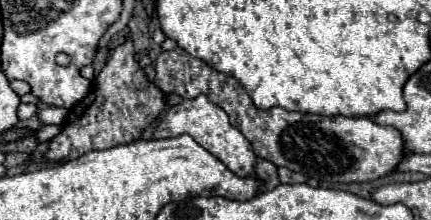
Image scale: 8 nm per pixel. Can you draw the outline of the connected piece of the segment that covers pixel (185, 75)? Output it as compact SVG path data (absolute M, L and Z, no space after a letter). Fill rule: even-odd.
M181 47L163 51L155 61L155 69L155 85L165 93L177 93L183 99L205 93L215 105L219 105L229 115L231 125L237 127L253 145L257 157L267 159L277 167L303 173L323 185L373 181L391 173L405 153L401 133L395 127L377 125L369 117L325 117L287 111L283 107L273 107L269 111L257 109L245 87L233 75L215 71Z

